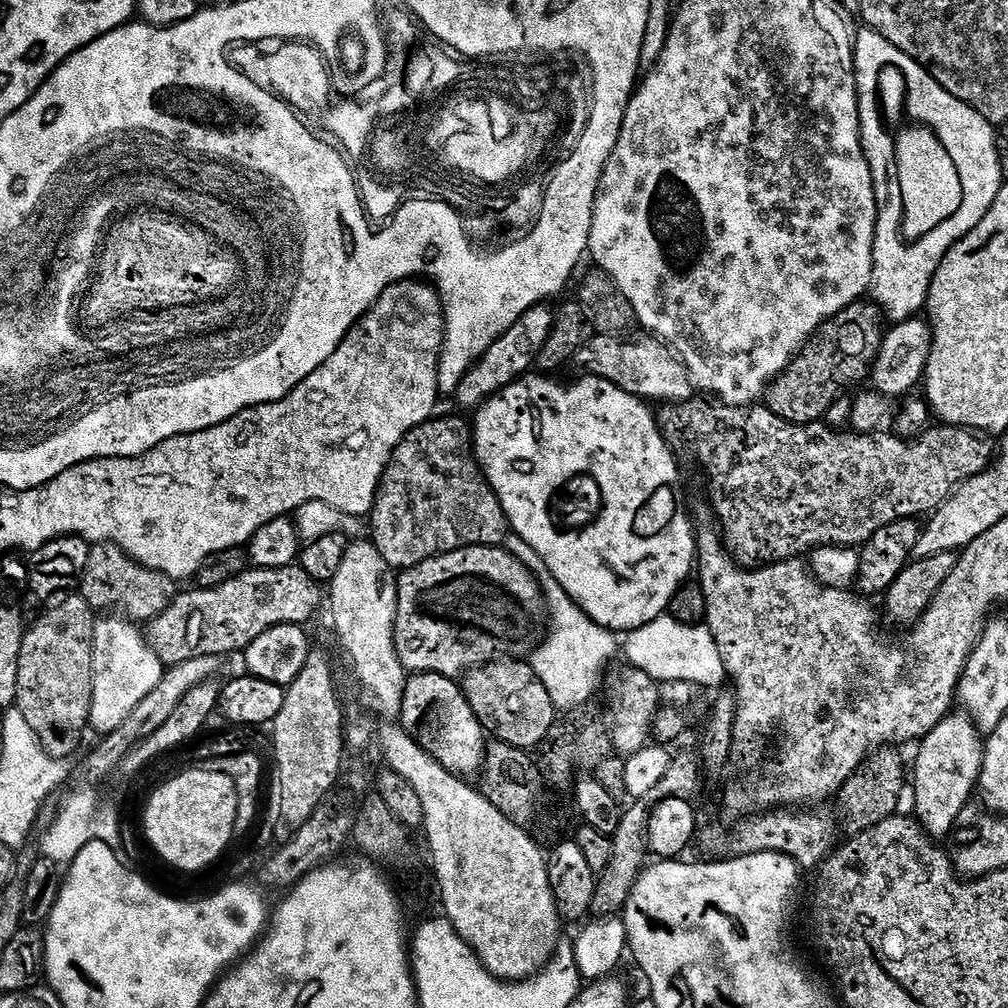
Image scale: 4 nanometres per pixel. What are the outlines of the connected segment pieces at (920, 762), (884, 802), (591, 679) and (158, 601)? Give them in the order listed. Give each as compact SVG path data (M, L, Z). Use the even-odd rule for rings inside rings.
M967 714L956 715L948 715L934 730L927 732L916 752L915 815L924 831L934 838L947 832L949 835L955 829L958 814L973 799L972 791L977 791L980 771L984 769L985 741L976 721Z
M881 745L860 764L859 769L840 789L838 793L838 801L840 800L842 804L840 812L845 831L849 835L853 836L872 829L878 822L885 821L899 811L898 806L906 784L904 762L900 751L902 750L899 745Z
M509 535L506 547L532 571L544 592L544 599L548 601L550 631L534 656L537 674L545 684L557 709L569 710L587 703L601 691L600 683L603 685L606 680L604 671L607 670L608 663L615 658L616 652L618 656L617 633L608 631L600 624L595 624L580 609L580 605L569 598L564 587L558 583L552 571L546 566L546 562L542 562L540 555L521 536Z
M93 543L90 547L90 562L86 562L82 595L93 610L112 608L115 604L121 604L133 621L148 622L154 616L161 616L172 605L172 601L178 595L176 588L178 588L177 581L171 580L163 572L156 572L153 568L139 564L117 544Z

